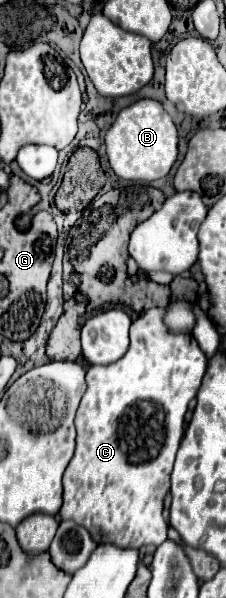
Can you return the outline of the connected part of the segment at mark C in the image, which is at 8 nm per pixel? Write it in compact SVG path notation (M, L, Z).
M152 308L152 310L144 312L130 326L130 348L128 348L128 352L120 360L116 360L114 364L90 366L88 374L86 374L88 388L86 388L86 392L82 396L82 402L80 402L80 408L78 408L78 414L76 414L76 432L78 432L78 436L76 436L76 452L74 452L74 458L68 464L68 468L64 472L64 480L62 480L62 484L64 484L64 504L62 504L60 516L62 516L62 520L72 520L72 522L88 528L90 536L98 544L104 542L104 544L114 544L118 548L140 548L140 546L146 546L146 544L160 546L166 540L168 522L162 518L164 496L170 490L170 472L172 472L172 466L174 466L176 450L178 450L180 440L184 436L184 416L186 416L190 400L196 396L196 390L198 390L198 386L202 382L208 358L200 350L200 346L198 346L198 342L194 340L192 334L170 334L166 330L166 326L162 324L162 314L164 314L164 308Z

